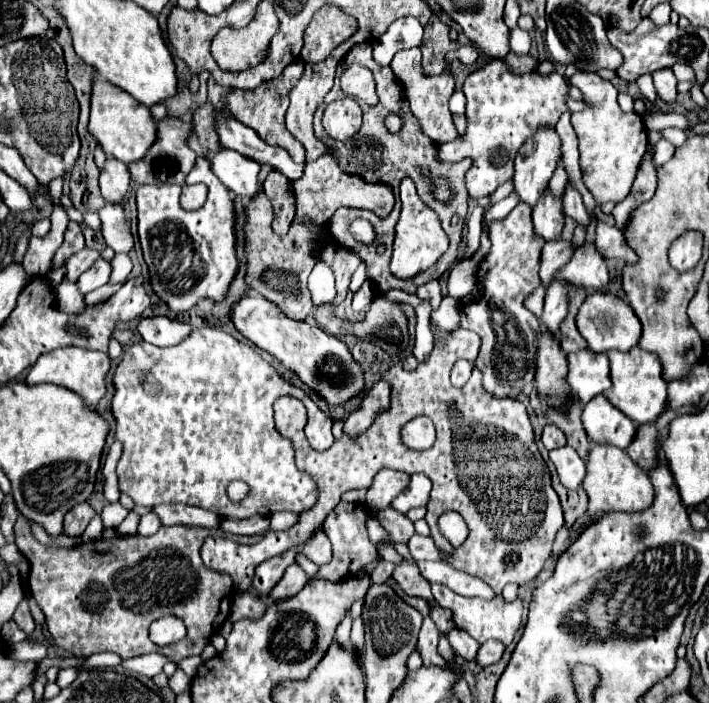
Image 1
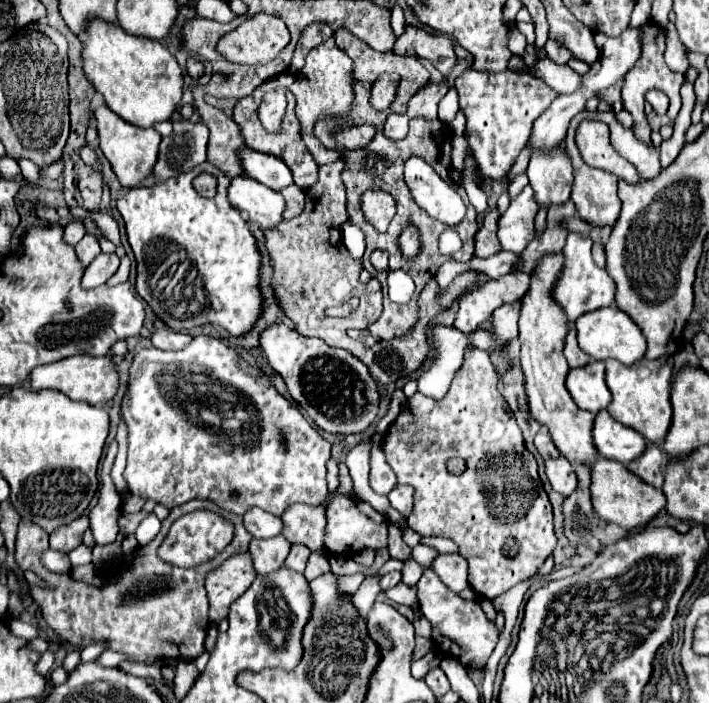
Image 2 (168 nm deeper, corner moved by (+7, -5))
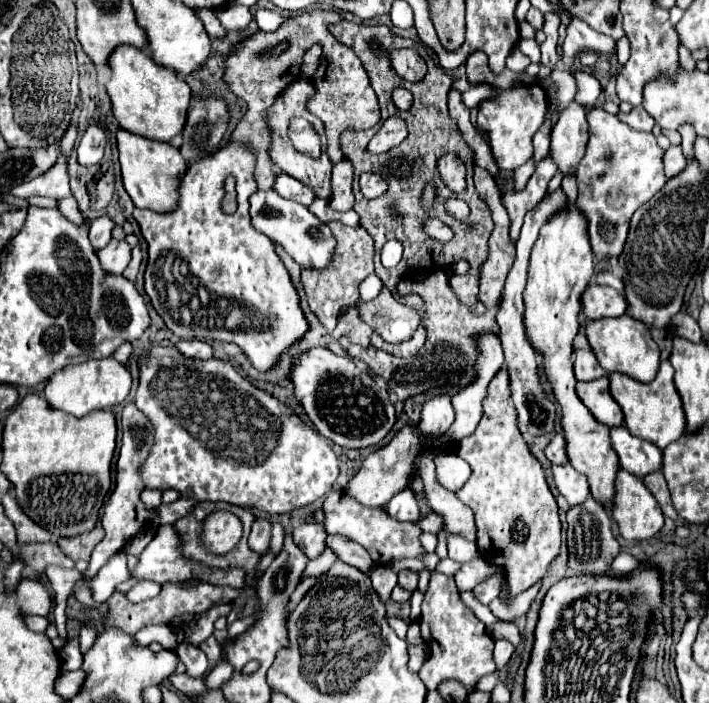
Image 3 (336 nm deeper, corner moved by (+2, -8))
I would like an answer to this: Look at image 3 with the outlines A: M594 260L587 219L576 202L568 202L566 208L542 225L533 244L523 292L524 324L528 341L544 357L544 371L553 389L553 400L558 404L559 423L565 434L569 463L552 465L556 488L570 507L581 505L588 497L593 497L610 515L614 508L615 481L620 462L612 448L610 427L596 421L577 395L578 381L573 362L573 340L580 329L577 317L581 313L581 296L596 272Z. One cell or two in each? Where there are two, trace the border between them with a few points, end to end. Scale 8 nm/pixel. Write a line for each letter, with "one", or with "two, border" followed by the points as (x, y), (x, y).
A: two, border (568, 463), (586, 477), (590, 496)

